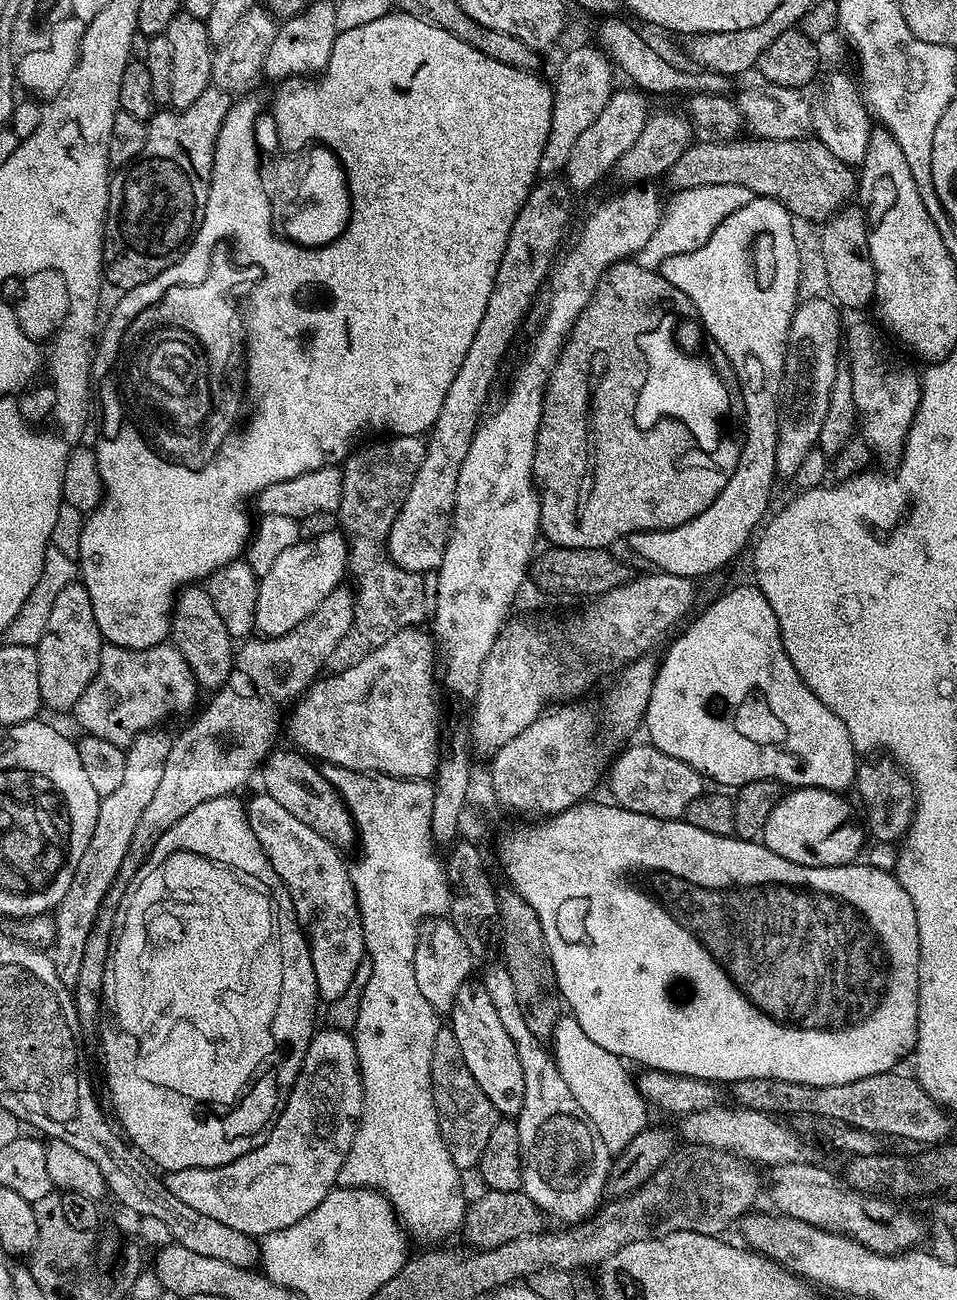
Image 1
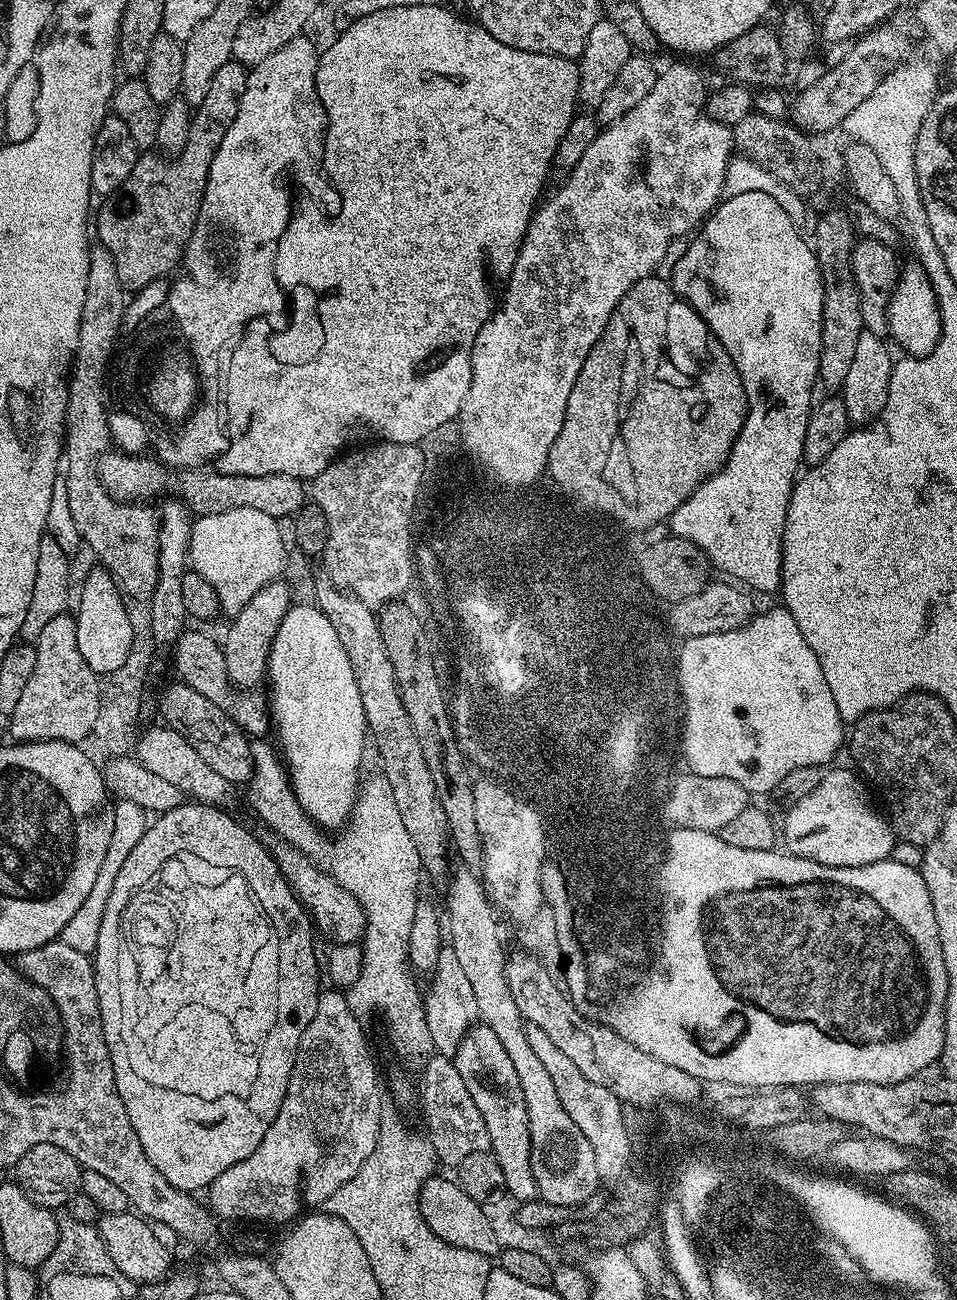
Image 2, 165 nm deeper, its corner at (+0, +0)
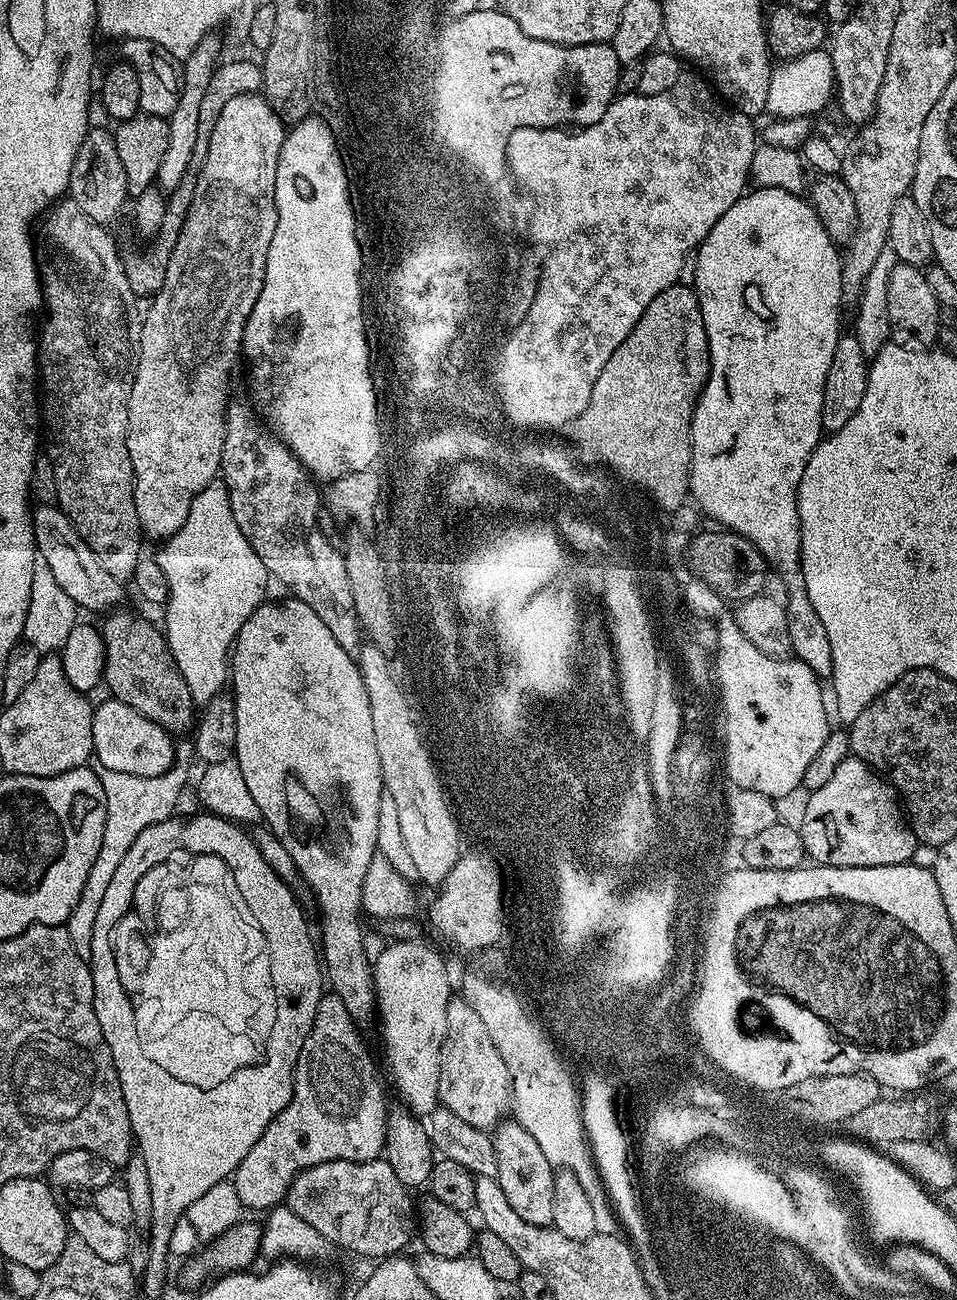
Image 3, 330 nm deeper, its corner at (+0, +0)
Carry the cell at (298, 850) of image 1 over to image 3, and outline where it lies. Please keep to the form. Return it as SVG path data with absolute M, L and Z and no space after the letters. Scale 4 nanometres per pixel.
M113 698L97 703L92 713L92 751L95 759L100 759L100 768L110 772L121 772L138 778L158 778L167 776L173 771L172 748L168 745L169 733L162 725L146 719L142 714L135 712L130 706Z

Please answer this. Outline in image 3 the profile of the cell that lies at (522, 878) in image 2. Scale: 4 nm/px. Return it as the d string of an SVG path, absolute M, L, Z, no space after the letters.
M481 854L465 855L459 864L450 870L444 883L439 885L440 897L432 904L428 912L428 920L432 928L444 940L449 940L456 948L468 954L479 953L476 944L487 944L488 940L496 940L500 931L506 926L504 920L504 884L495 866Z

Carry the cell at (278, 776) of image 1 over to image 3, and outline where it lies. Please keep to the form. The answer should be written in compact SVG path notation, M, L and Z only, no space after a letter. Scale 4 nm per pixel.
M126 612L105 615L102 623L104 638L104 678L107 691L146 719L162 725L165 731L182 732L193 723L194 701L184 679L177 671L168 651L167 639L161 629Z

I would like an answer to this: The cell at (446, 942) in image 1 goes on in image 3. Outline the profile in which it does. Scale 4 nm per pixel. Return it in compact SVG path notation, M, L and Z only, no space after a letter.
M463 998L448 1001L446 1034L440 1051L438 1094L439 1103L450 1110L450 1114L479 1130L495 1129L512 1112L511 1080L506 1065L494 1050L481 1018Z

